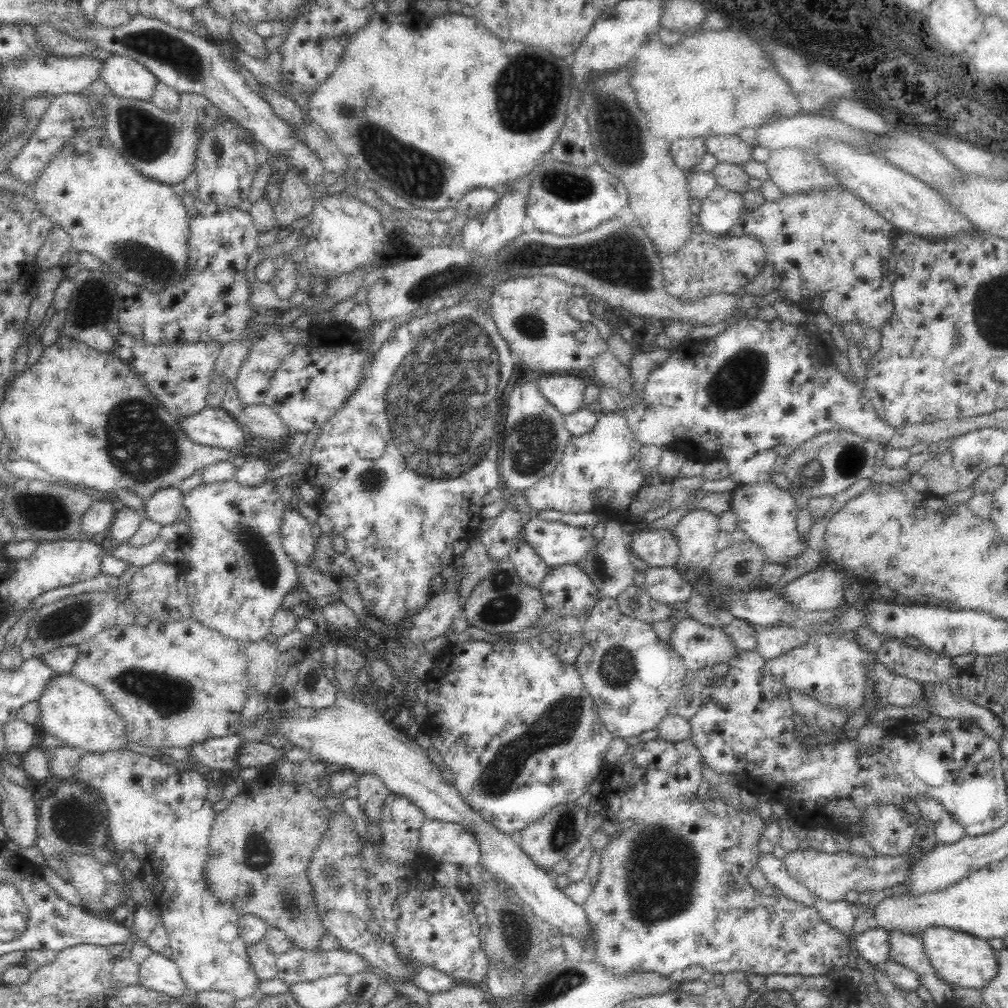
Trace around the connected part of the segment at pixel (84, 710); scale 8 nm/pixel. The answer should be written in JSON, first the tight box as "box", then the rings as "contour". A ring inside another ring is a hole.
{"box":[36,673,133,753],"contour":[[[70,673],[55,674],[36,702],[39,709],[37,726],[42,736],[50,736],[50,740],[44,738],[47,742],[69,745],[81,753],[102,753],[133,747],[125,736],[124,722],[113,710],[113,706],[96,688],[81,682]]]}

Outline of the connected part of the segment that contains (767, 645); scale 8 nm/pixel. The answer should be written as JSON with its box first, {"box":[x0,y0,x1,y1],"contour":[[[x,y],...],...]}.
{"box":[757,625,809,661],"contour":[[[790,625],[760,628],[757,634],[757,652],[764,661],[774,660],[808,644],[809,632]]]}

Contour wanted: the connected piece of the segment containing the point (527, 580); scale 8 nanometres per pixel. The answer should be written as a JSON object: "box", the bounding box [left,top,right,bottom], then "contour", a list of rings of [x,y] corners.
{"box":[508,536,548,590],"contour":[[[518,536],[508,556],[516,567],[522,583],[532,589],[541,590],[541,584],[548,572],[548,565]]]}

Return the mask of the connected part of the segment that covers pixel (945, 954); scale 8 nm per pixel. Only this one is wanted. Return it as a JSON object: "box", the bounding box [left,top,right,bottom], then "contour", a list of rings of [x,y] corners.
{"box":[916,925,997,1001],"contour":[[[932,925],[930,928],[924,929],[916,936],[921,940],[924,954],[928,957],[936,974],[946,983],[950,982],[966,1001],[974,999],[985,984],[992,980],[992,976],[996,976],[997,952],[995,943],[972,938],[968,934],[942,926]]]}

